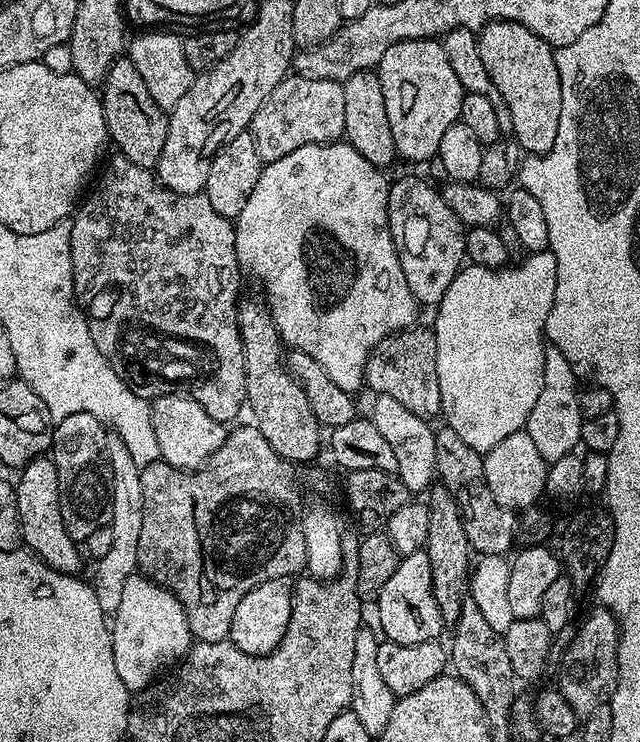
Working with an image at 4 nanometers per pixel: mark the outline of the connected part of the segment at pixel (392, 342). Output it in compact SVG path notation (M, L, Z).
M420 327L405 328L402 332L396 332L392 336L387 336L385 340L380 340L378 346L374 346L374 350L368 355L364 380L369 389L373 388L373 393L394 398L402 402L406 410L418 414L423 420L431 421L432 416L441 415L442 394L438 390L438 350L436 349L435 331L431 327Z

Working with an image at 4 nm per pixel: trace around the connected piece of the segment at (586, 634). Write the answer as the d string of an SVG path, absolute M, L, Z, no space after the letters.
M596 606L596 609L584 620L584 625L572 636L572 641L564 648L560 656L560 692L570 702L577 717L589 716L598 706L608 704L612 691L616 689L618 670L618 642L620 628L616 625L614 614L609 608Z

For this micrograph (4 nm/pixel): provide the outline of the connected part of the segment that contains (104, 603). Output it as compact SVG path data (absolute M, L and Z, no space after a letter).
M109 431L106 438L107 460L111 468L112 523L114 538L106 558L95 561L90 583L98 598L98 606L106 614L115 614L122 602L122 589L126 587L126 578L138 572L138 534L142 534L142 482L141 467L134 462L126 442L120 435Z

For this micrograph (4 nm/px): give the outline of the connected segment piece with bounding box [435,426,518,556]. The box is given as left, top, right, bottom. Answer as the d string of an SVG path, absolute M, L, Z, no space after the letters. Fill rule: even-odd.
M437 427L435 433L436 474L439 483L444 484L446 490L454 494L454 502L458 502L468 545L472 547L473 553L480 556L486 554L503 556L511 553L516 532L518 536L518 516L513 509L498 506L498 502L494 502L494 494L490 494L490 486L486 486L483 455L466 446L466 442L462 442L462 438L458 438L458 434L454 434L454 430L450 427Z

